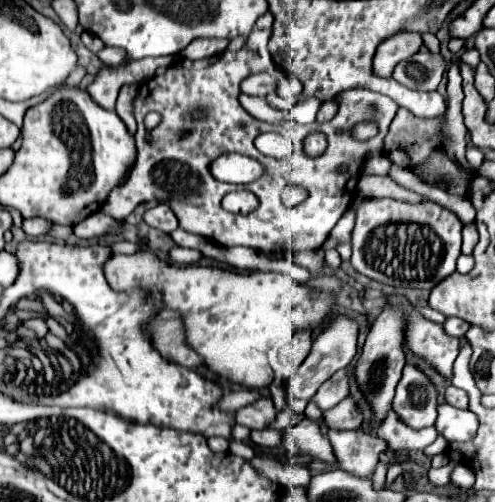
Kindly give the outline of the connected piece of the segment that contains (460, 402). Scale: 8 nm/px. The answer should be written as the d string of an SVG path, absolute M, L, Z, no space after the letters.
M449 386L445 390L445 400L447 400L447 404L451 404L455 408L467 408L467 394L455 386Z

